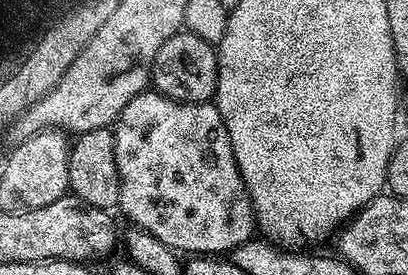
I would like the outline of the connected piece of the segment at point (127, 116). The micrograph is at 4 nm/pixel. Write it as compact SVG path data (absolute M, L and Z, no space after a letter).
M146 90L140 92L117 115L113 128L115 138L115 162L119 166L119 182L121 183L121 203L119 212L129 219L130 225L147 230L159 238L159 242L166 244L178 254L229 254L243 242L247 242L254 235L255 221L253 218L253 204L245 189L243 178L239 174L239 166L235 162L235 154L231 150L231 138L227 138L227 126L223 126L223 118L219 114L216 103L185 104L182 100L167 98L162 92Z

